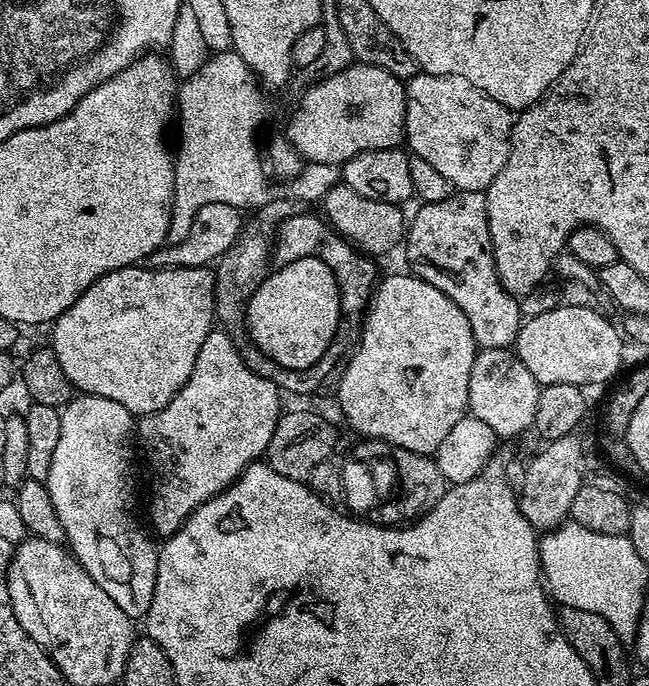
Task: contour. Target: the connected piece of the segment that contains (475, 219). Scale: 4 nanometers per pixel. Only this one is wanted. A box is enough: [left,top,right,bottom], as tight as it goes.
[406,190,522,349]

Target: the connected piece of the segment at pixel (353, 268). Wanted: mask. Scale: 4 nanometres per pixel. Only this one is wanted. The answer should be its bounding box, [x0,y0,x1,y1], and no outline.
[270,210,378,392]

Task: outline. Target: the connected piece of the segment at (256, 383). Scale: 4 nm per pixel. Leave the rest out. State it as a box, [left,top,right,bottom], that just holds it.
[138,330,282,537]

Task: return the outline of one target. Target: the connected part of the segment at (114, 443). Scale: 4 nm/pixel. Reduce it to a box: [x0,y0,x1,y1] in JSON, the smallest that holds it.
[46,394,158,617]

